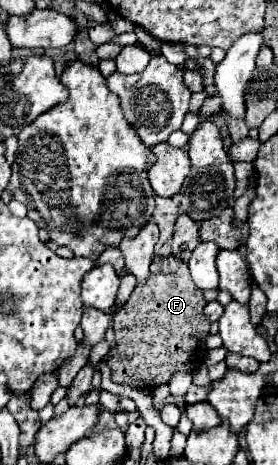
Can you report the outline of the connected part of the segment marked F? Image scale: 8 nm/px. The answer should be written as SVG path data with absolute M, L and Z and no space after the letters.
M155 257L149 279L137 285L129 301L113 315L117 355L111 361L111 379L119 385L151 393L155 387L169 383L181 367L195 371L191 359L207 355L205 339L209 335L209 321L203 317L205 303L183 261L177 257Z

